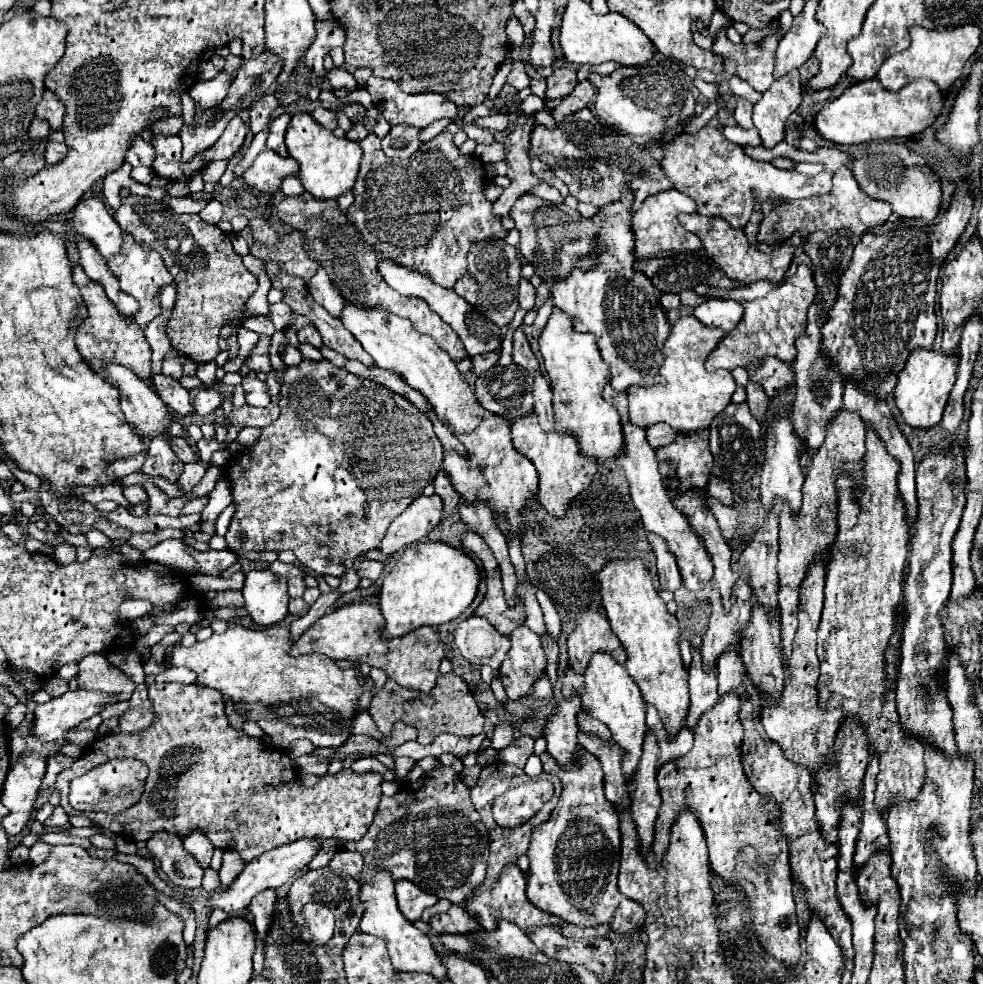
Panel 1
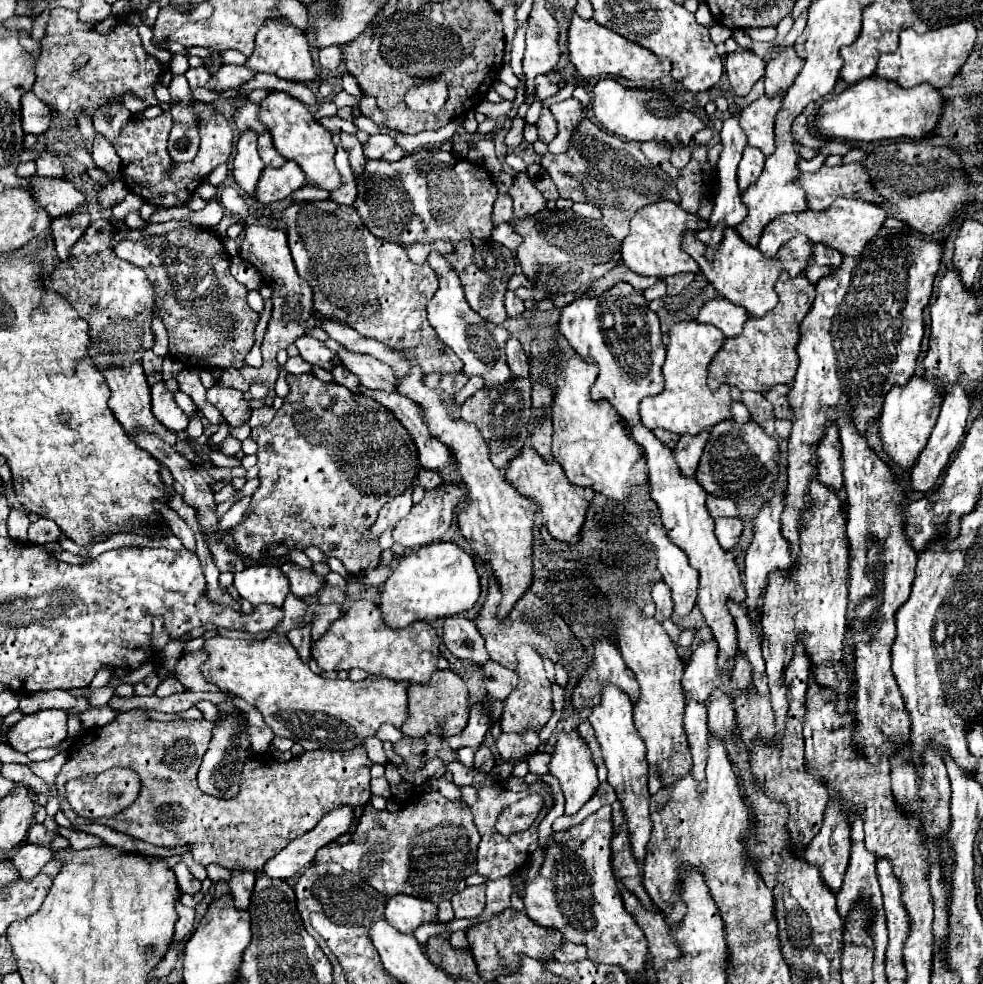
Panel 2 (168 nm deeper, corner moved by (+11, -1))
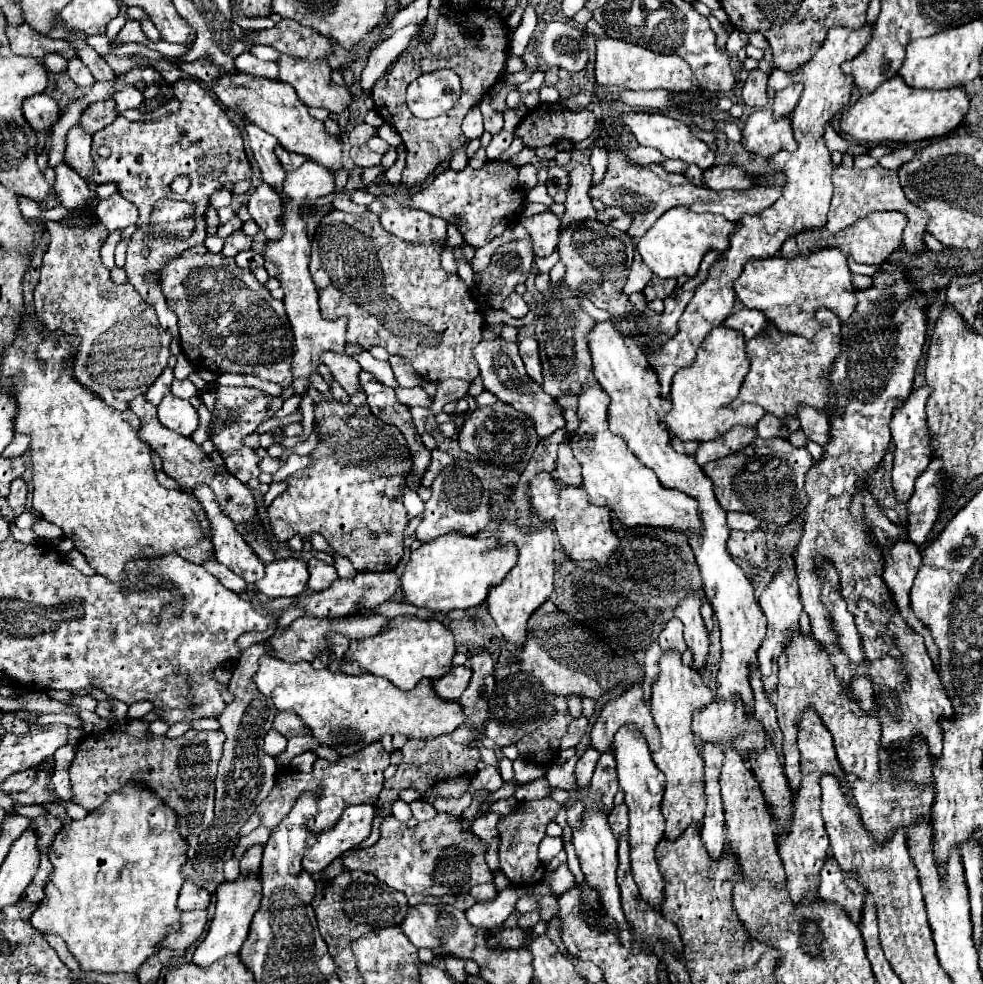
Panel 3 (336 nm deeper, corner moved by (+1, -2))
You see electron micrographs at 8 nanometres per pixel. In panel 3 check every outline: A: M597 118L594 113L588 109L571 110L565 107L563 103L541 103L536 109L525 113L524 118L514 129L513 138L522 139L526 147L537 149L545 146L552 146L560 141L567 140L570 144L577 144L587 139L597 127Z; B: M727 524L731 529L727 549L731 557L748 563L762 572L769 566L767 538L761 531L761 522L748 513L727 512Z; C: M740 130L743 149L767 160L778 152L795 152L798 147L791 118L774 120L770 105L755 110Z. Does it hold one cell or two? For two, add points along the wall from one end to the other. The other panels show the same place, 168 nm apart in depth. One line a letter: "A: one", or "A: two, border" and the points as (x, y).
A: one
B: two, border (731, 530), (746, 531), (760, 530)
C: one

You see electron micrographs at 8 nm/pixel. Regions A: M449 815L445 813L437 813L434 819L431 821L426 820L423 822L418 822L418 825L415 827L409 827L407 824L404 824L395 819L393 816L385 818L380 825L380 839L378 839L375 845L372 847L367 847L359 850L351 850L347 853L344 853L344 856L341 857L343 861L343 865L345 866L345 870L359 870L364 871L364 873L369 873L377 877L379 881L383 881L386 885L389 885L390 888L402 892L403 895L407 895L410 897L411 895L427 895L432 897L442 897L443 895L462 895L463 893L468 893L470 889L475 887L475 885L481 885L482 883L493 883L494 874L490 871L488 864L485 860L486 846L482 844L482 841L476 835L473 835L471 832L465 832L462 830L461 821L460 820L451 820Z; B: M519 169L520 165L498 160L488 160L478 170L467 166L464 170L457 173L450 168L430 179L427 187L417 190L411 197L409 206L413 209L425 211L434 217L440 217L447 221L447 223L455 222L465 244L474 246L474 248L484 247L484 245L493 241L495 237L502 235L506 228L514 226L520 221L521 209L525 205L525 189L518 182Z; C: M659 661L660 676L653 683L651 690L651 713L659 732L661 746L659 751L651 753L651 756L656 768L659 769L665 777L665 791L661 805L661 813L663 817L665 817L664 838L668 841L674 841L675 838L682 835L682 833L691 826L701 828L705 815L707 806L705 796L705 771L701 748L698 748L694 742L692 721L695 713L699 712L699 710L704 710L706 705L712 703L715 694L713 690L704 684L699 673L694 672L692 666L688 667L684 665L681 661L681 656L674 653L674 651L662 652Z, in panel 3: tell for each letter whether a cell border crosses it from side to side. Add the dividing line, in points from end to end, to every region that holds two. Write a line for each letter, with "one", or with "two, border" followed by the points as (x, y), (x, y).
A: one
B: one
C: one

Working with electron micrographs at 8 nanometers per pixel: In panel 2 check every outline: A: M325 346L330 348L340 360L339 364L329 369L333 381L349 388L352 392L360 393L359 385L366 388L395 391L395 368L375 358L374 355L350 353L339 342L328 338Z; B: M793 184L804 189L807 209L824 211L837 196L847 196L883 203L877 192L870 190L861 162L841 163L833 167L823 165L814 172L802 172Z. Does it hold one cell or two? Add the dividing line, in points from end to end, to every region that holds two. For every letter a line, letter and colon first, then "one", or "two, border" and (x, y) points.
A: two, border (340, 363), (352, 372), (360, 384)
B: one

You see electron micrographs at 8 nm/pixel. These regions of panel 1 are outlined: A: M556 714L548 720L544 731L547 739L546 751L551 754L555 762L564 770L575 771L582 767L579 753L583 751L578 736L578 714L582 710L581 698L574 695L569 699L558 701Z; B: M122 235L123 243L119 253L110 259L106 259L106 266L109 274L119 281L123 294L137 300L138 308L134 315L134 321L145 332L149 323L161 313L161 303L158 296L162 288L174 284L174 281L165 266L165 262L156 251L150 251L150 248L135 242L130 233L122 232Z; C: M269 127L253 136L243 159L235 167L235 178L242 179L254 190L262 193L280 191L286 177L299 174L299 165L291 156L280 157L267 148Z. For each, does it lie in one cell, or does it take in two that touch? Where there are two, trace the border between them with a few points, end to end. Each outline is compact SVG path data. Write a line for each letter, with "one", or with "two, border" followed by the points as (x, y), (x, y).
A: one
B: one
C: two, border (266, 148), (256, 156), (242, 173), (241, 178)

